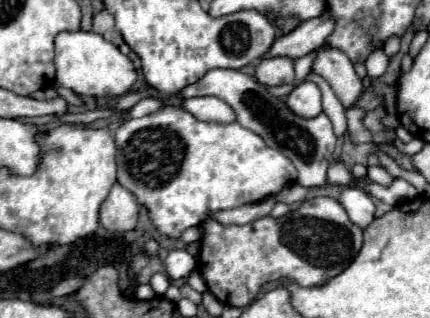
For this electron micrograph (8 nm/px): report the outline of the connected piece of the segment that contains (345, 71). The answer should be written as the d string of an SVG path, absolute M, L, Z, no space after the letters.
M318 49L318 55L312 63L312 71L322 75L330 83L344 109L352 107L356 99L362 95L364 85L358 79L354 65L338 49Z

